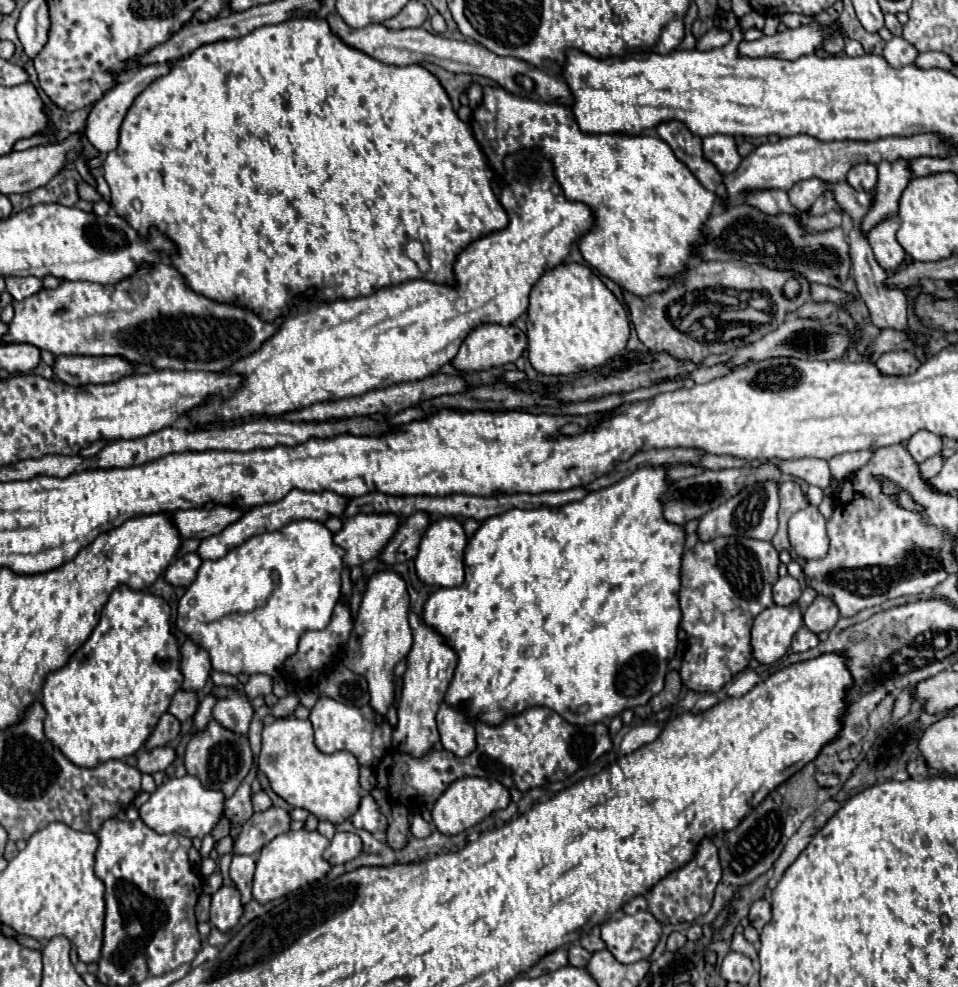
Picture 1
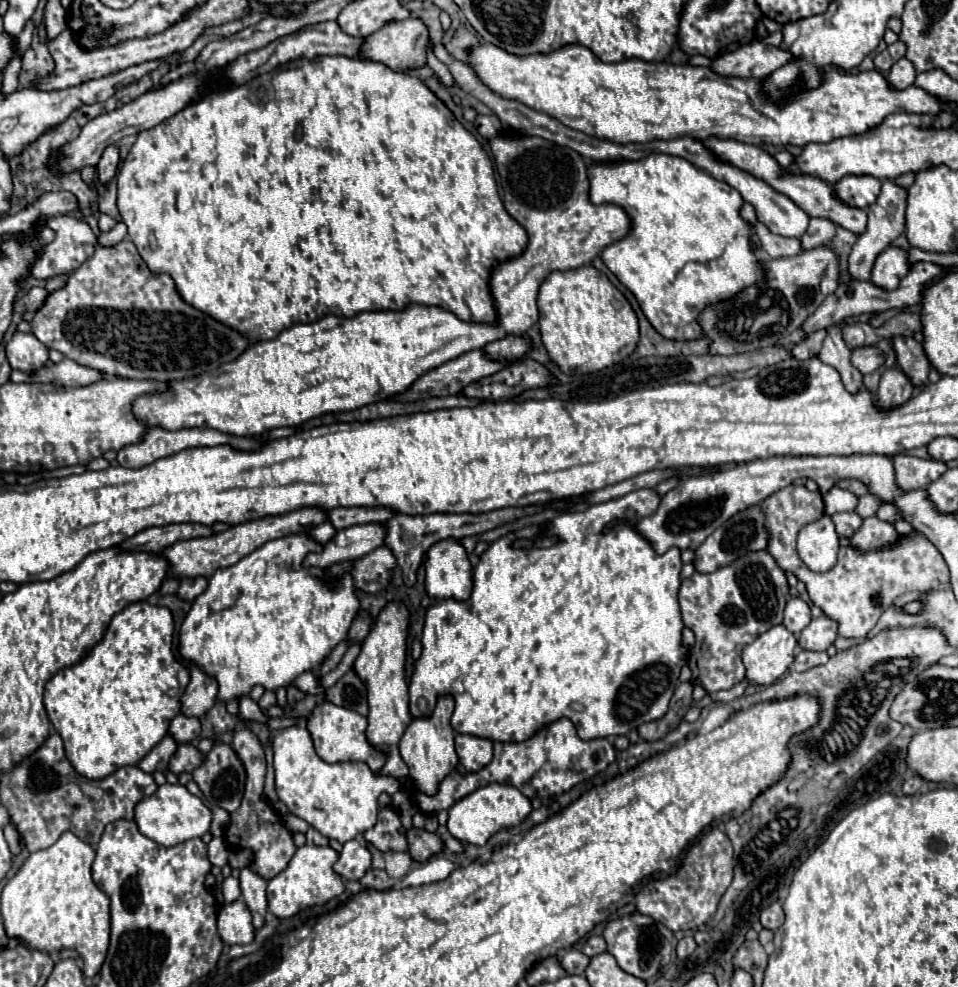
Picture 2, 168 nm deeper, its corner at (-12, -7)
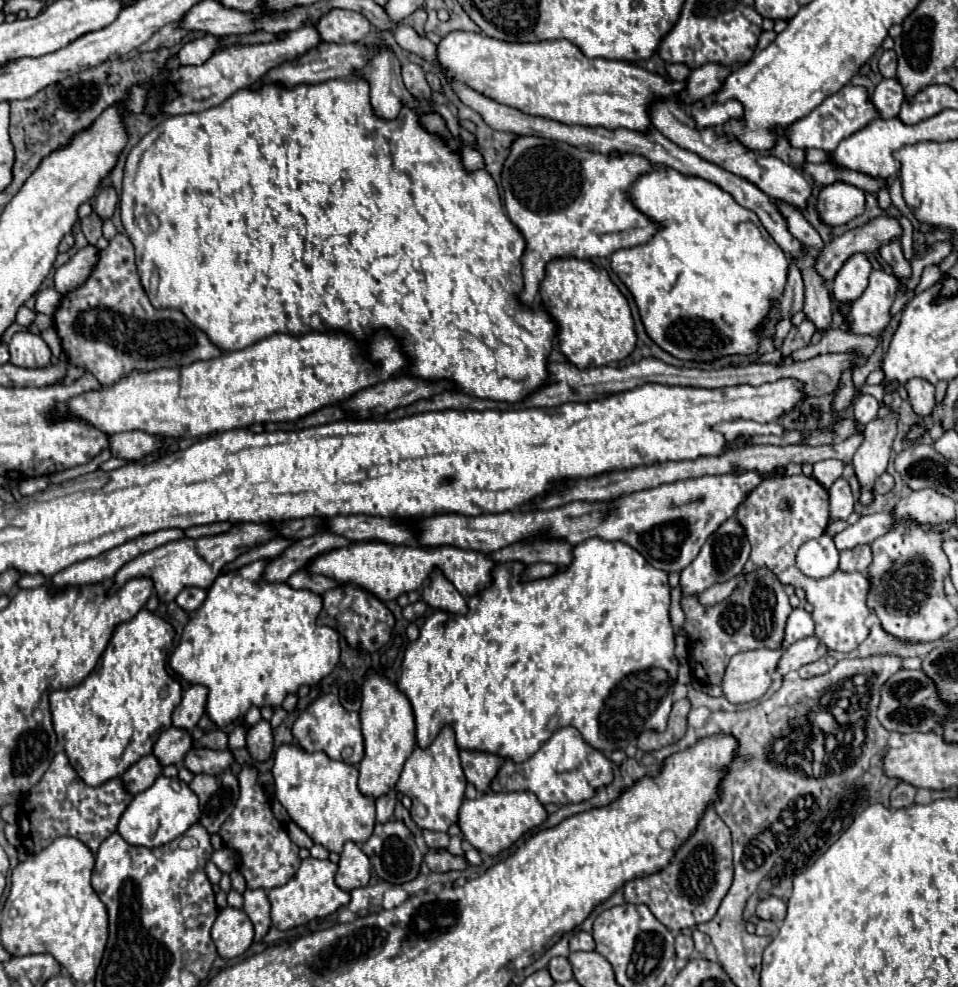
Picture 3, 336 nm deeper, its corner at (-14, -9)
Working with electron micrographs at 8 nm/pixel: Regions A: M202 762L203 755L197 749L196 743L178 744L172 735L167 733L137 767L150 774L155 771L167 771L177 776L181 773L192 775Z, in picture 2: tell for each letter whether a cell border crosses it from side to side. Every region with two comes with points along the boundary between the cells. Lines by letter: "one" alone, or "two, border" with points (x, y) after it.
A: two, border (178, 744), (166, 764), (166, 770)

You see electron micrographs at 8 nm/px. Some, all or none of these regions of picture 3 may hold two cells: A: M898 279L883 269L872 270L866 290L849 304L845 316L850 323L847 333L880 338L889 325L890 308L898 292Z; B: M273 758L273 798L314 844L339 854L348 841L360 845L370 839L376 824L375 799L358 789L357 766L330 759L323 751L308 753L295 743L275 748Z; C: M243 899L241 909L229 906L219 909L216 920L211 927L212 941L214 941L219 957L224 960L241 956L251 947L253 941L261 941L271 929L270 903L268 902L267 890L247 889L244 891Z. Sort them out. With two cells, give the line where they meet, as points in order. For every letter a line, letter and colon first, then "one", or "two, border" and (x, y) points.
A: one
B: one
C: two, border (242, 908), (253, 927), (253, 940)

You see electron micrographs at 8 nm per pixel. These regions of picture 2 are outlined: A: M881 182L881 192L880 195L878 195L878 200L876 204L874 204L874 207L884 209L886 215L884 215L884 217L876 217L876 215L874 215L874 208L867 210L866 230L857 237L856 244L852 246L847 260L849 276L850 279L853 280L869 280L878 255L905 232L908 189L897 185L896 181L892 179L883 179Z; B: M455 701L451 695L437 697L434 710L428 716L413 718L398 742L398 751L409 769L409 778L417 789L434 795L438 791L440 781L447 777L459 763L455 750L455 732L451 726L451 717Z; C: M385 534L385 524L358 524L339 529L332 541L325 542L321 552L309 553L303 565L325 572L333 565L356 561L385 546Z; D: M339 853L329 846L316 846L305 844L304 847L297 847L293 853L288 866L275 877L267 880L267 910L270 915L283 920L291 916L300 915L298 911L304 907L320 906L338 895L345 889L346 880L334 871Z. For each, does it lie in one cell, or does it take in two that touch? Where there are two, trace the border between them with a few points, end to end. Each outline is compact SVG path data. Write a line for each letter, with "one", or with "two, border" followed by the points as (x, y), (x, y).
A: one
B: one
C: one
D: one

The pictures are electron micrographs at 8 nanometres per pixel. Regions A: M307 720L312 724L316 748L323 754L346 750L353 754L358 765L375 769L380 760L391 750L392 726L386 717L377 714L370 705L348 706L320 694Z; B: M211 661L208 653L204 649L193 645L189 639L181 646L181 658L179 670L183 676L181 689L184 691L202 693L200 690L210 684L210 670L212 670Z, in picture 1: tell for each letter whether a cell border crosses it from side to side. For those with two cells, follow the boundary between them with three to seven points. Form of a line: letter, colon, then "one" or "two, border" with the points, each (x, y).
A: one
B: one

